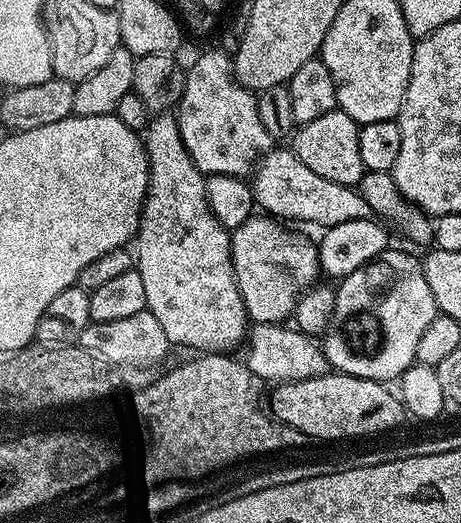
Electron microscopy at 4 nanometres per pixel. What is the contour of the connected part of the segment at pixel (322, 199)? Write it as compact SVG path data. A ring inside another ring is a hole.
M274 147L260 159L251 178L253 202L273 218L312 221L322 229L345 221L374 217L370 205L357 188L335 184L307 168L289 148Z

